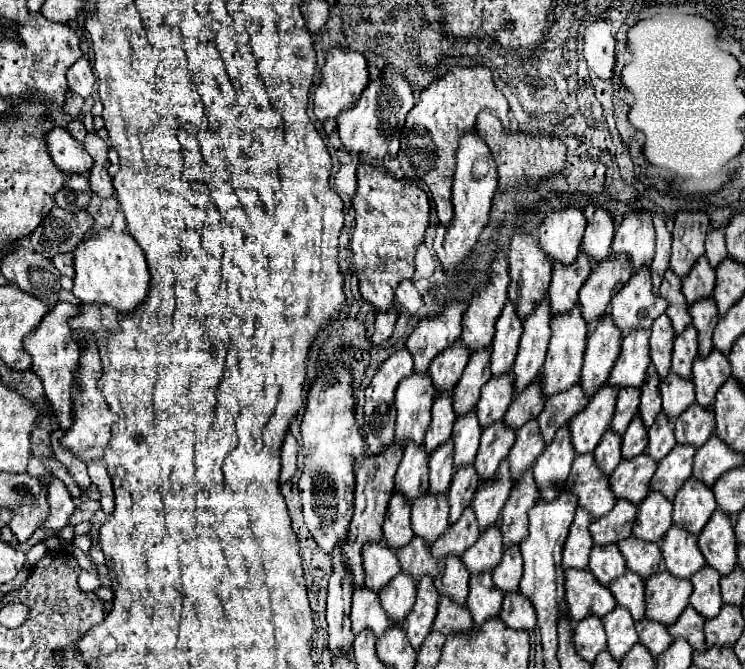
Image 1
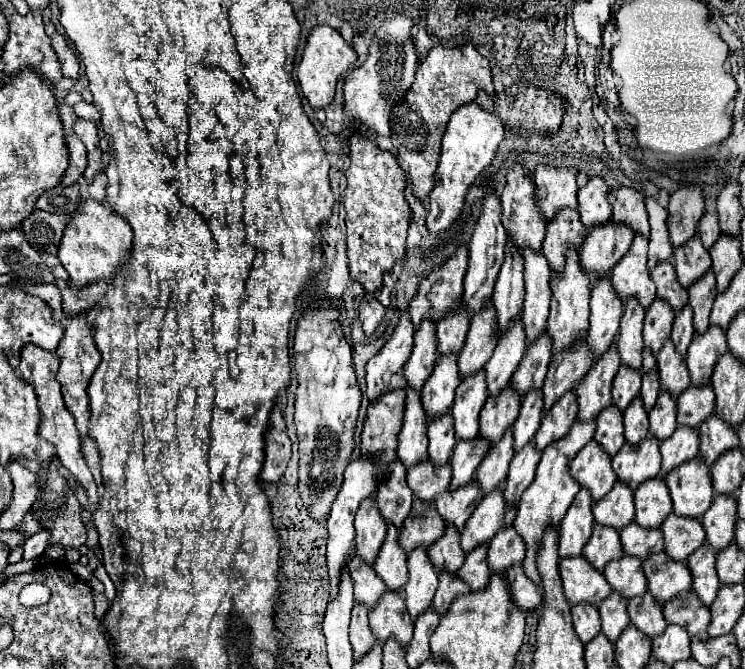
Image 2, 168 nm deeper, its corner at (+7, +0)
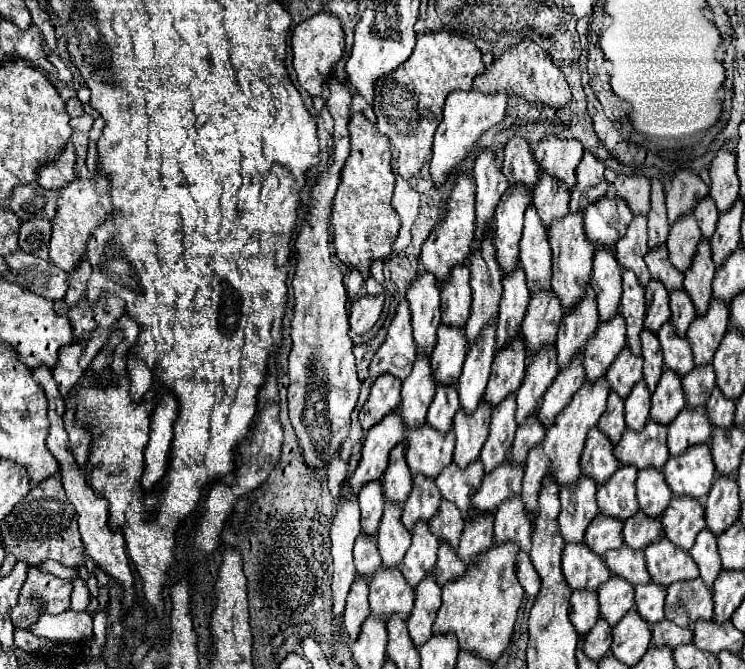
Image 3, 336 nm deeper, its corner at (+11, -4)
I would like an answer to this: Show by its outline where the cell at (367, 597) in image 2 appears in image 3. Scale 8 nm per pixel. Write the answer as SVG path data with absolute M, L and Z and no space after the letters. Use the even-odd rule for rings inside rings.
M361 533L355 541L355 567L357 575L373 577L377 567L381 567L381 557L377 551L377 539Z

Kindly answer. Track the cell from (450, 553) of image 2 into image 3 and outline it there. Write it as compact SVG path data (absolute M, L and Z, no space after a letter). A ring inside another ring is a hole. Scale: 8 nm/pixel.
M443 499L437 515L429 521L429 527L431 527L433 535L437 535L441 541L449 541L449 543L453 543L453 547L457 547L461 527L463 527L463 517L451 501Z

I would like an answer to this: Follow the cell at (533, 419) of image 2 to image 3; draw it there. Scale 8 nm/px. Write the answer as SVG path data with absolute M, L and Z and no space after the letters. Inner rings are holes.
M543 345L531 359L527 361L525 379L517 389L517 423L529 415L529 411L537 411L541 395L545 395L547 387L553 383L557 375L557 349L555 345Z

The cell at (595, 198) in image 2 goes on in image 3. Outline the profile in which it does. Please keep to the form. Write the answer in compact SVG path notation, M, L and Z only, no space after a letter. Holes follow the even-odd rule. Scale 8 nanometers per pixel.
M585 151L581 163L579 163L577 169L575 169L577 185L575 185L573 191L571 191L571 211L585 211L585 207L587 207L589 203L601 199L601 197L607 193L607 181L605 181L603 171L605 171L605 165L603 165L591 151Z

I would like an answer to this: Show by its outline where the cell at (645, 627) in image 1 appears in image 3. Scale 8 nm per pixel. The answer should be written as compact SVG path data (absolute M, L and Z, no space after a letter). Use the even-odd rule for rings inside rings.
M653 581L647 583L647 585L635 587L635 607L647 623L653 625L653 623L657 623L665 617L663 615L665 595L667 595L667 589L653 583Z

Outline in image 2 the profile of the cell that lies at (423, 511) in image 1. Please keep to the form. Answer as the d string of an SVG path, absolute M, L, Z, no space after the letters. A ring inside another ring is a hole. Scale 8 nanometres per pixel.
M429 461L421 463L421 467L413 467L413 471L407 471L407 485L415 499L423 503L435 503L435 499L447 491L449 479L449 463L441 467L441 471L433 471Z

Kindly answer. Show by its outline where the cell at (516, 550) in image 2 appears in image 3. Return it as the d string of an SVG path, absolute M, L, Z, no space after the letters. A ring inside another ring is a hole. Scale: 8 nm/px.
M521 495L501 503L495 513L495 541L517 541L521 551L531 549L531 515L525 509Z

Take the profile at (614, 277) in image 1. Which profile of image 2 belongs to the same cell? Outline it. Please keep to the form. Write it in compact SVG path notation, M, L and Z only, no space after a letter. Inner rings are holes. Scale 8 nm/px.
M605 223L605 227L595 227L589 231L581 251L579 263L585 273L593 279L607 277L609 271L625 257L633 241L633 233L625 231L625 227L613 227L613 223Z

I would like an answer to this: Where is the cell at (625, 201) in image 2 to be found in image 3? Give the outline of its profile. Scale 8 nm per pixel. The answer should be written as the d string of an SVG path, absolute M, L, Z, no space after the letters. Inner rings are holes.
M619 173L613 181L615 191L621 199L625 199L635 215L647 215L649 213L649 179L641 175L623 175Z

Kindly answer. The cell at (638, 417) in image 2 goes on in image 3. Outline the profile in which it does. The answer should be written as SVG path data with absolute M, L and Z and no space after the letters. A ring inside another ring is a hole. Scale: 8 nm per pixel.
M641 379L637 383L637 387L633 387L629 397L625 399L625 423L627 423L627 427L633 431L641 431L647 423L649 409L651 409L651 393L649 393L645 381Z

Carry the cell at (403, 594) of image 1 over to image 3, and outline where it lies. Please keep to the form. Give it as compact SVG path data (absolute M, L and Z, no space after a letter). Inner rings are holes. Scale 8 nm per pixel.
M393 501L385 503L385 513L377 529L377 543L379 543L383 565L387 567L401 565L403 555L411 545L411 533L401 523L401 505Z

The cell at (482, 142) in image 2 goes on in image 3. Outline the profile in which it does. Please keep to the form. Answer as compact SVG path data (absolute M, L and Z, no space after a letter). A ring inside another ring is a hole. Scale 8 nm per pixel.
M477 89L471 91L451 91L445 99L443 121L439 123L433 139L433 159L431 159L431 175L437 185L445 183L447 175L455 165L459 165L471 147L477 143L481 133L501 123L505 117L507 95L505 93L481 93Z

